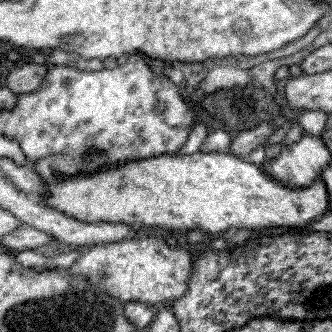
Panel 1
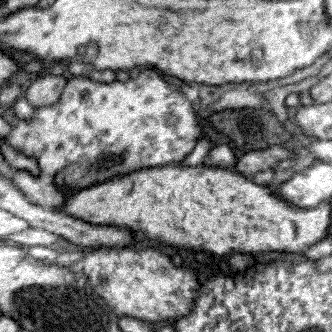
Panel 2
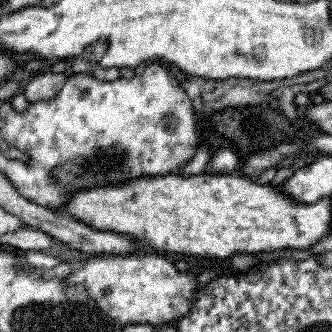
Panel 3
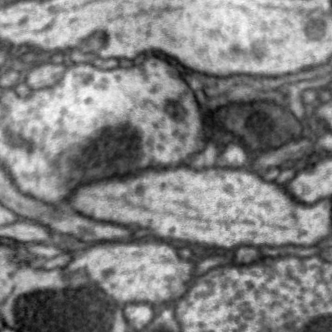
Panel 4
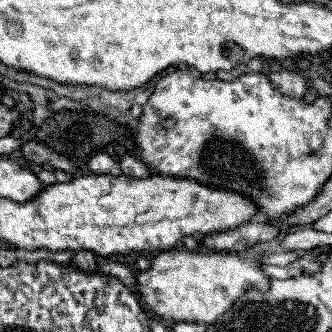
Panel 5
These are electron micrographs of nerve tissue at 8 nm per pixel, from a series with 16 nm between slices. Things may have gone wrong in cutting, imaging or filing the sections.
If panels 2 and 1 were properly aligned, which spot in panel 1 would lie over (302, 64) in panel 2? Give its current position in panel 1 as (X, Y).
(295, 38)

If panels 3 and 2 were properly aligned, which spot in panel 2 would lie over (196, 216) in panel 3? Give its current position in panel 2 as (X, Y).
(191, 207)

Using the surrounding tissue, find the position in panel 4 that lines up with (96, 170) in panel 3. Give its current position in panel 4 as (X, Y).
(102, 155)

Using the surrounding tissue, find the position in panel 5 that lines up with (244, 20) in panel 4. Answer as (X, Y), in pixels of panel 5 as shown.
(86, 26)

